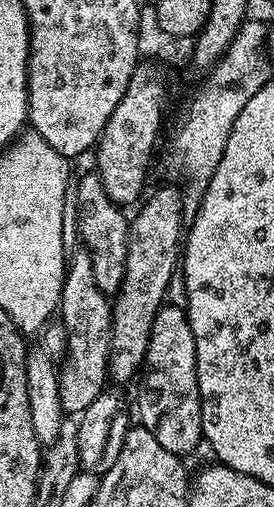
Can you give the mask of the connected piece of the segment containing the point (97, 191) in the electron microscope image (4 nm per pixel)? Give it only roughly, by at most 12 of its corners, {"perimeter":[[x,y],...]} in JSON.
{"perimeter":[[98,174],[75,181],[79,243],[98,290],[126,274],[129,217]]}

